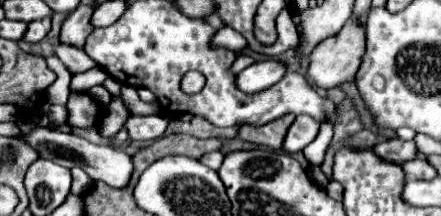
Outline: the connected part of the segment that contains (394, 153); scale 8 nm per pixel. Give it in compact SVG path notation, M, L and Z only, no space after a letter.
M392 139L392 141L384 141L372 147L372 151L376 151L376 155L380 159L392 161L396 165L402 165L408 159L416 157L416 145L414 141L402 141L402 139Z

